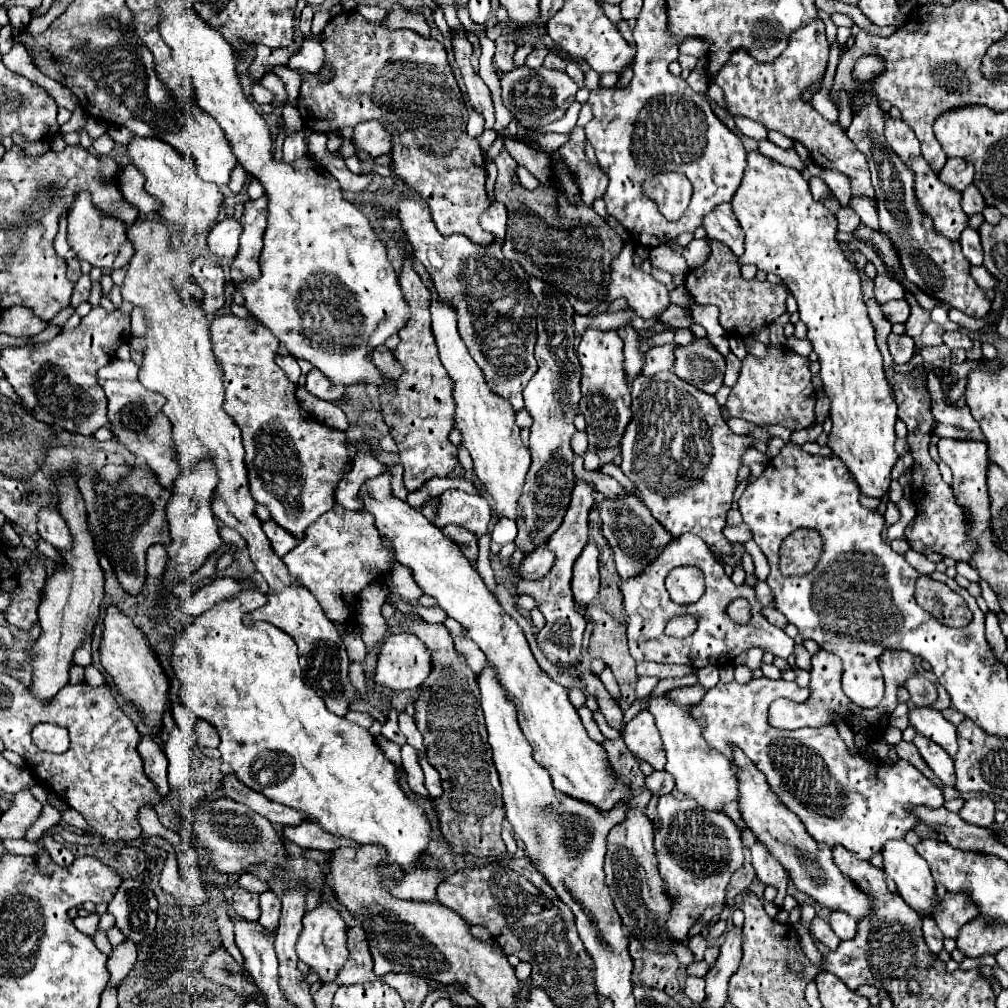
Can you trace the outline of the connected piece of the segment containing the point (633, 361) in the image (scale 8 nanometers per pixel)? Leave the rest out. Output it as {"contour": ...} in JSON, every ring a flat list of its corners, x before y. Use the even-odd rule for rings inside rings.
{"contour":[[631,326,625,328,625,370,627,380,633,382,633,378,643,368,643,352,639,348,639,332,635,332]]}

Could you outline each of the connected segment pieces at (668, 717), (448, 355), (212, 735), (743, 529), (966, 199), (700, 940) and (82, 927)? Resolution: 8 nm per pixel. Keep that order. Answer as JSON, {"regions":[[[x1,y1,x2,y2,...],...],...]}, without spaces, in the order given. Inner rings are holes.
{"regions":[[[663,694,663,696,651,696,647,710,655,716,655,724,663,740,663,750,667,756,665,770,673,774,677,788,681,792,697,800,707,810,721,810,723,804,737,800,737,778,731,770,731,762,705,742,703,738,705,726,701,726,701,722,697,722,689,714,691,708,677,706,667,698,667,694]],[[409,254,415,272,421,276,425,286,429,286,431,292,431,330,439,348,439,358,449,372,453,384,455,384,455,430,461,434,461,444,469,450,473,458,473,472,475,476,483,482,487,492,495,500,495,510,499,512,499,517,515,518,517,516,517,500,521,496,523,484,525,484,525,474,531,464,531,456,527,446,523,446,519,438,519,426,515,422,515,410,505,402,505,398,493,394,489,390,485,376,481,368,475,364,475,360,469,356,459,332,457,332,457,312,453,310,451,302,441,302,435,286,429,278,429,272,421,262,417,262]],[[197,720,197,744,203,748,217,748,219,746,219,738,217,738,217,730,213,730,213,726,209,726,209,722,205,720]],[[744,522,739,526,726,526,723,534,731,543,745,543,753,538,750,528]],[[967,186,963,192,961,192,961,208,965,210,965,214,975,214,975,212,981,212,985,208,985,200,981,198,981,192,977,188]],[[697,934,697,936,691,936,689,938,689,948,691,952,695,954,695,960,703,960,703,952,707,948,707,938,703,934]],[[91,914,86,917,78,916,73,920,74,925,81,932,93,936,95,929,97,930,100,916,98,914]]]}

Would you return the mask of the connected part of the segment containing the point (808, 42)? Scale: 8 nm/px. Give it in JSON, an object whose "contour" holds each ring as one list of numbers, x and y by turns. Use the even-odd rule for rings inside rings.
{"contour":[[813,20,811,24,795,30,789,38,787,50,769,64,755,62,745,50,733,52,731,60,717,74,715,84,725,92,727,110,733,116,751,118,763,124,767,130,777,130,783,136,801,142,809,150,811,160,817,166,843,172,851,178,853,196,863,194,875,200,875,190,871,186,865,156,853,146,853,142,847,138,847,134,841,130,839,124,827,122,811,104,805,104,799,98,799,94,805,88,823,80,827,58,829,58,829,44,825,40,825,24,821,20]]}

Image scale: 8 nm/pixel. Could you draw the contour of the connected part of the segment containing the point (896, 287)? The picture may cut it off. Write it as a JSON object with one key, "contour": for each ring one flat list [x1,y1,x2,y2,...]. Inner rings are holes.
{"contour":[[879,274,875,278,873,292,875,292,875,300,879,304,885,304,889,300,901,300,901,298,905,298,905,288,897,280,893,280,893,278,885,276,885,274]]}

